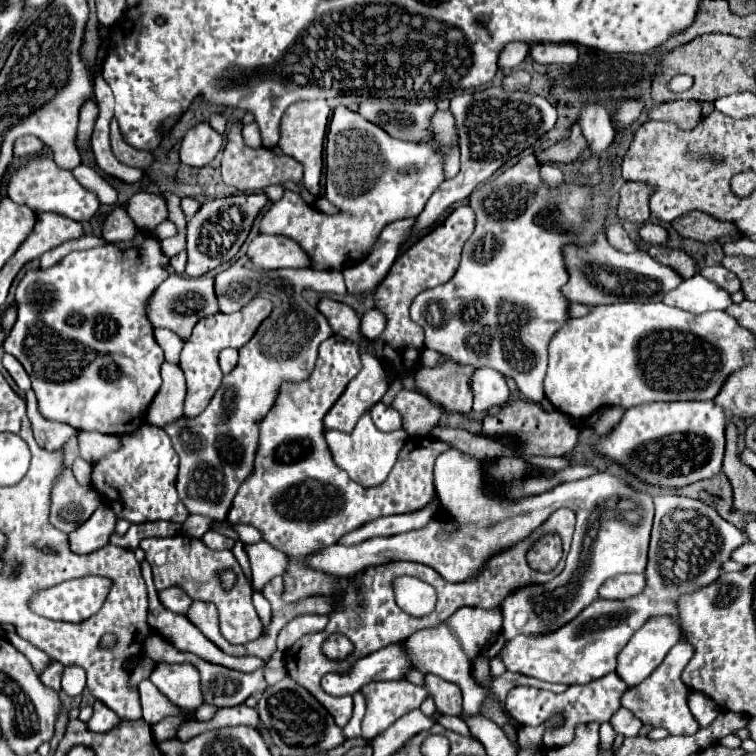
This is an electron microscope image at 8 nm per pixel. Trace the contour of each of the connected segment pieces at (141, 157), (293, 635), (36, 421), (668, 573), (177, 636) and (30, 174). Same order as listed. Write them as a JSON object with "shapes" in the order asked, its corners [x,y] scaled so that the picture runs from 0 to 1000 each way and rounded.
{"shapes":[[[[153,159],[146,161],[146,190],[151,196],[151,206],[167,217],[167,220],[180,220],[180,222],[193,222],[198,214],[201,214],[201,204],[198,201],[188,201],[188,198],[180,198],[175,196],[172,190],[164,188],[159,172],[156,172],[156,164]]],[[[399,812],[386,817],[368,839],[368,860],[376,862],[381,860],[392,847],[397,847],[402,839],[413,839],[413,836],[426,836],[426,831],[434,825],[434,815],[426,812]]],[[[42,516],[34,521],[34,534],[37,534],[37,553],[42,556],[42,566],[45,566],[45,579],[48,579],[48,585],[53,585],[53,593],[61,593],[63,598],[79,595],[82,587],[95,574],[101,574],[101,569],[90,561],[77,561],[77,558],[61,556],[50,542],[50,532],[48,532]]],[[[873,653],[865,659],[865,669],[868,683],[854,749],[857,778],[852,788],[839,788],[828,796],[791,791],[780,804],[767,810],[757,825],[749,825],[730,841],[683,841],[672,847],[659,865],[669,886],[749,907],[778,905],[802,894],[815,884],[820,860],[860,815],[889,812],[889,817],[894,817],[894,788],[918,783],[937,770],[942,772],[952,759],[955,743],[966,738],[971,725],[987,717],[987,709],[974,696],[955,688],[944,672],[926,661]]],[[[188,743],[188,762],[193,767],[193,775],[196,775],[196,794],[198,794],[198,802],[196,802],[196,825],[201,825],[198,831],[212,839],[217,847],[222,847],[228,854],[233,854],[238,862],[254,862],[259,865],[262,870],[272,873],[272,876],[280,876],[280,878],[291,878],[291,881],[299,881],[299,884],[307,884],[307,886],[317,886],[317,889],[333,889],[339,884],[344,884],[347,878],[347,870],[341,868],[302,868],[296,865],[286,852],[280,852],[270,839],[265,839],[265,833],[241,812],[230,812],[225,807],[220,807],[212,794],[209,794],[209,786],[206,786],[206,778],[201,772],[201,757],[198,757],[198,746],[196,743]]],[[[48,206],[40,209],[37,214],[32,214],[26,222],[21,222],[13,233],[11,241],[11,262],[21,270],[32,270],[45,280],[74,280],[82,283],[93,291],[108,294],[108,291],[119,291],[127,278],[132,275],[130,259],[119,251],[114,251],[95,228],[82,225],[71,217],[71,212],[58,209],[58,206]]]]}

